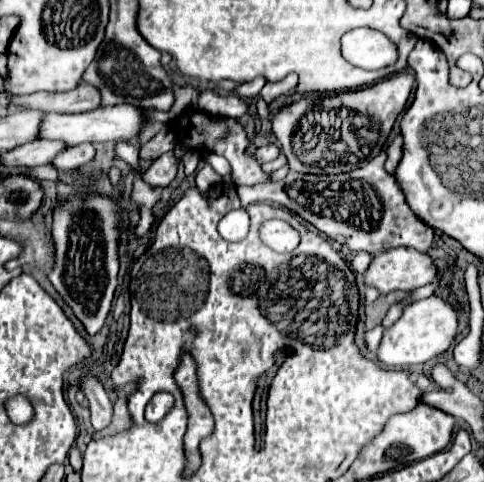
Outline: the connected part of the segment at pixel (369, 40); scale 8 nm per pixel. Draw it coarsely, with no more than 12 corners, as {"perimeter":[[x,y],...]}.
{"perimeter":[[349,31],[343,57],[365,69],[381,65],[381,33]]}

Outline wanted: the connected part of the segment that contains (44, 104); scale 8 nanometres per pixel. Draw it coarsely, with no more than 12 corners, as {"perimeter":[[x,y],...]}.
{"perimeter":[[93,85],[9,97],[19,107],[83,113],[101,105]]}

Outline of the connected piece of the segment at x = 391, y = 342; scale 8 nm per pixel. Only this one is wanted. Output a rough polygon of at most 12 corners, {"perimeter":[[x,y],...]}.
{"perimeter":[[439,295],[405,307],[377,357],[411,367],[441,357],[459,315]]}

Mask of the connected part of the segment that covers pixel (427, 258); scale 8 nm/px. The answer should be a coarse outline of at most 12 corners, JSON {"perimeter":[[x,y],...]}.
{"perimeter":[[429,253],[375,255],[365,285],[413,291],[437,279]]}

